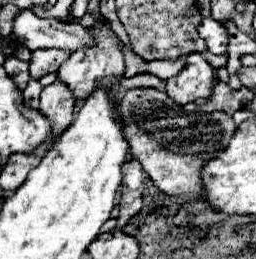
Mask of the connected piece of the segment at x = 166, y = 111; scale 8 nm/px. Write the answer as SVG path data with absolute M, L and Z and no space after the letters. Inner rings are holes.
M145 87L129 89L125 93L125 97L121 99L121 119L125 121L125 135L129 137L131 155L141 161L143 169L147 171L147 175L151 177L155 187L173 197L203 197L205 189L201 185L201 169L213 157L217 157L221 151L225 151L225 147L229 145L229 141L237 129L233 119L223 111L187 113L167 93L157 91L157 89L145 89Z

